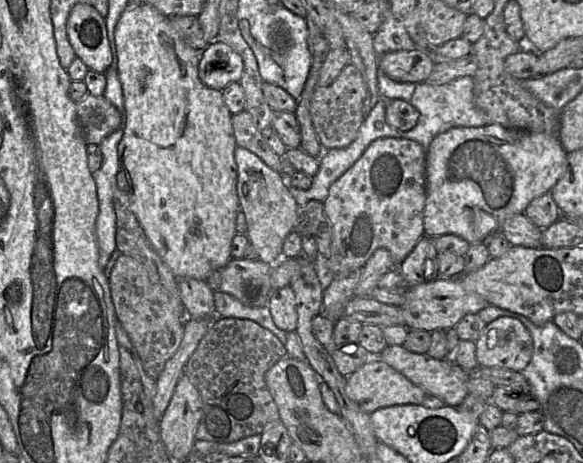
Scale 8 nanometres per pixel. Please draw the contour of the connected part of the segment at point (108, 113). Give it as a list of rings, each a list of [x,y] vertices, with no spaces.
[[[88,93],[77,103],[80,130],[87,144],[100,145],[121,126],[121,113],[108,99]]]

